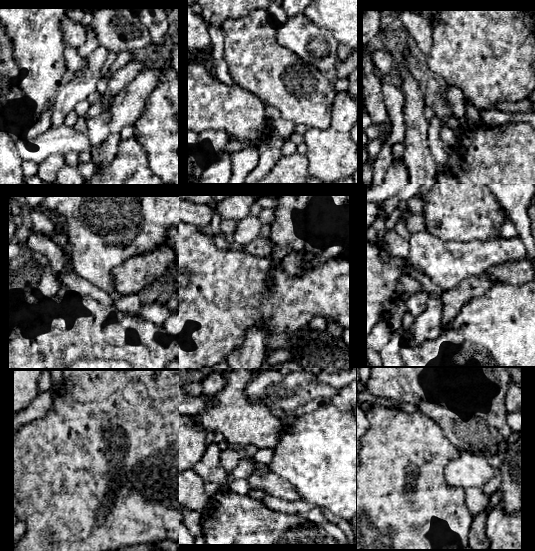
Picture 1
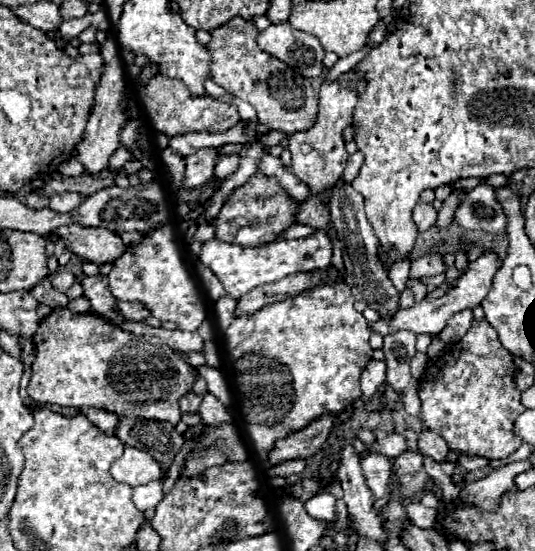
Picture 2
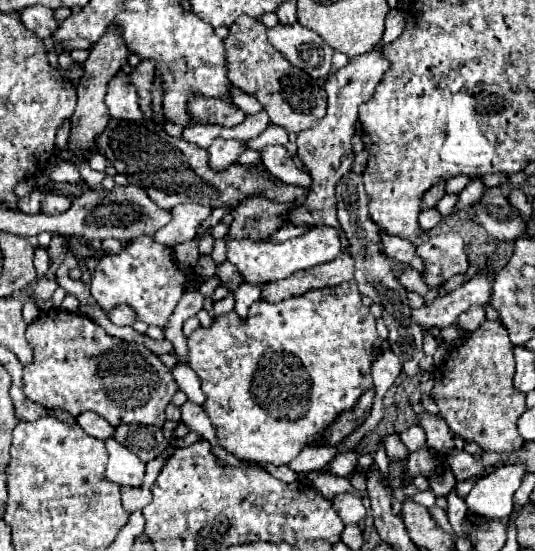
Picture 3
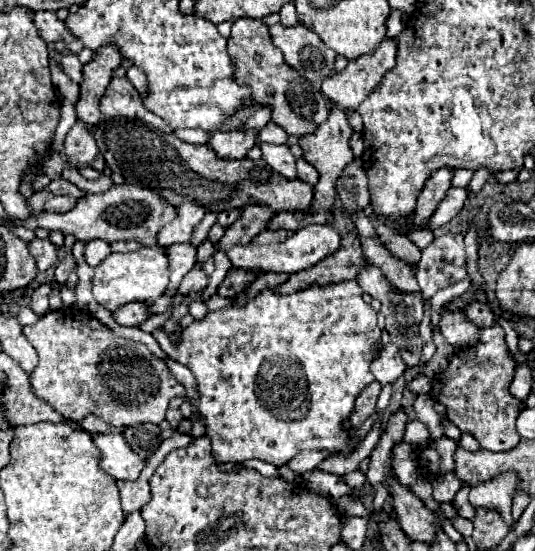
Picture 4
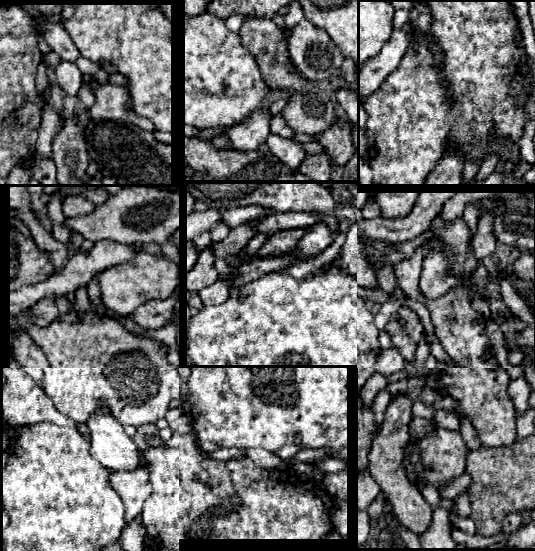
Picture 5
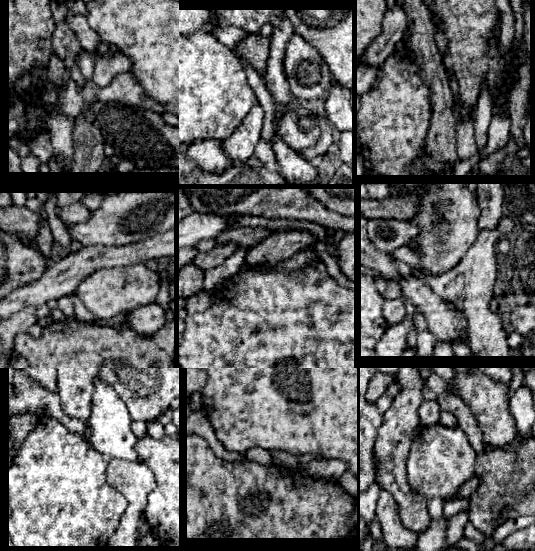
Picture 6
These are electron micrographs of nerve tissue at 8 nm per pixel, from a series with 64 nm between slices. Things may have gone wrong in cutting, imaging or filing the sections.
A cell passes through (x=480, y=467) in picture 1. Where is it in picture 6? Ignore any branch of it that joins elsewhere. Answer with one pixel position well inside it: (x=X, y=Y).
(x=111, y=426)

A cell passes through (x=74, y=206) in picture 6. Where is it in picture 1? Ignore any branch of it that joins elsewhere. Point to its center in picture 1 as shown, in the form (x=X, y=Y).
(x=214, y=384)

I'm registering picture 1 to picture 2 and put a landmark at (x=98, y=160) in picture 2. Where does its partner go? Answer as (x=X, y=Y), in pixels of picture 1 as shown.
(x=251, y=361)

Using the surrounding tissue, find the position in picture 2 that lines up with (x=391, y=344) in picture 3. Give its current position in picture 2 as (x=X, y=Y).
(x=382, y=347)

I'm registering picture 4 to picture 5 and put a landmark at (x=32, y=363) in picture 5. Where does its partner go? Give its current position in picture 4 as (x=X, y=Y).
(x=22, y=360)

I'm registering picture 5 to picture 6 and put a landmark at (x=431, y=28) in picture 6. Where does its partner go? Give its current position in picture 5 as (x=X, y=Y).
(x=440, y=38)

